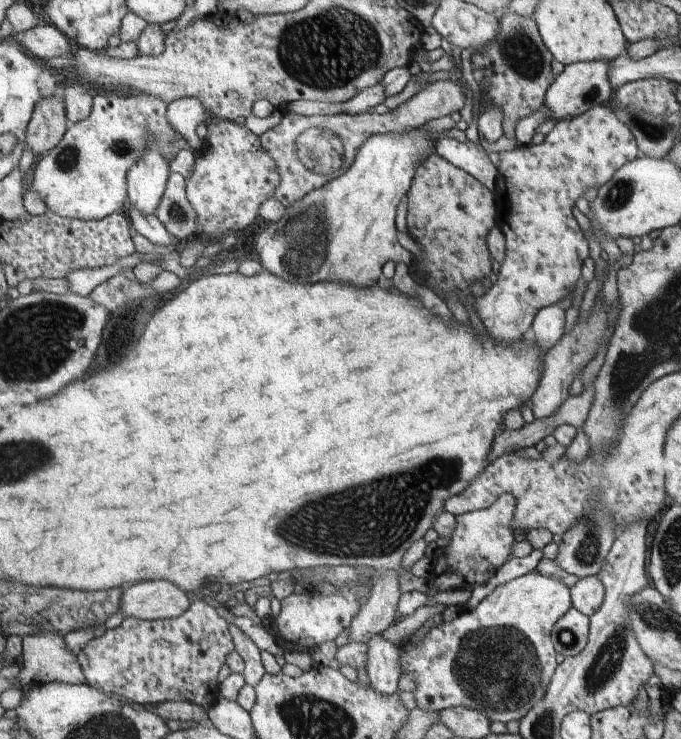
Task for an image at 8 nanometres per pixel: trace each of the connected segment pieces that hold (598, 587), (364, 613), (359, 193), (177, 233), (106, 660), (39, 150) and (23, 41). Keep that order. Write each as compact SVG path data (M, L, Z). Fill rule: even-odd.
M588 576L580 579L572 586L572 604L578 612L585 616L592 616L602 605L604 599L604 586L598 580L598 576Z
M382 570L370 585L370 597L352 620L349 642L365 644L376 634L393 625L400 599L399 574L394 570Z
M422 125L419 128L410 128L406 132L384 132L370 136L362 144L360 152L356 154L356 158L344 174L336 176L321 188L306 194L304 198L285 208L280 220L268 223L258 234L255 241L256 252L263 269L280 278L286 278L288 282L308 284L332 280L366 288L380 278L384 262L408 262L410 254L400 246L396 238L394 218L398 216L396 212L402 198L412 188L416 170L433 154L432 148L435 148L435 142L432 142L430 136L422 130Z
M170 174L166 193L155 216L176 242L190 238L199 230L199 215L191 200L186 198L182 174Z
M206 595L202 599L192 597L190 608L180 617L159 620L125 618L118 628L106 630L104 636L88 642L78 652L77 660L87 685L106 695L118 694L142 705L177 701L208 708L218 700L216 674L227 662L228 654L234 650L235 642L232 642L230 634L228 622L210 604L206 604Z
M62 94L42 98L31 115L26 133L28 150L37 158L44 156L63 141L64 132L69 128L64 114Z
M52 24L12 33L11 38L38 58L69 57L73 52L72 41Z

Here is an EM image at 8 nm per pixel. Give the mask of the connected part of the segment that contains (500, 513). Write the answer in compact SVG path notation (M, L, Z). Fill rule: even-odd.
M504 492L499 496L499 500L493 506L480 511L471 511L456 518L456 529L451 536L450 543L444 548L432 552L432 571L427 577L430 590L427 595L430 599L434 598L437 592L446 590L467 589L472 591L476 584L486 584L490 574L500 568L506 560L510 560L510 548L514 544L515 514L518 509L518 500L512 494ZM454 568L462 578L454 578Z

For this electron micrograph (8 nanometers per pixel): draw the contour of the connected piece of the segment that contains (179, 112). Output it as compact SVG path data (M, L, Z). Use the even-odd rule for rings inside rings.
M183 97L168 105L168 120L176 128L177 135L183 137L193 149L199 145L196 129L210 121L209 115L198 98Z

